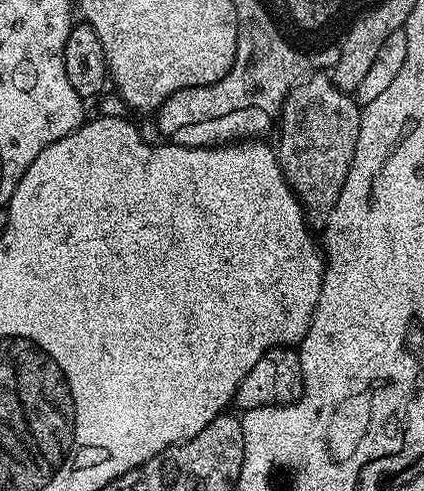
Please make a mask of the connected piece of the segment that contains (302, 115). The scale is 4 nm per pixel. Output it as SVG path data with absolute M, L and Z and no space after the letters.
M313 74L301 80L286 96L285 104L279 113L281 141L275 144L275 151L277 161L285 171L285 180L291 186L310 221L324 221L335 206L335 202L339 202L339 194L343 190L343 182L347 178L347 170L355 154L355 142L359 138L361 113L362 109L356 99L350 93L340 92L332 79L325 74Z

